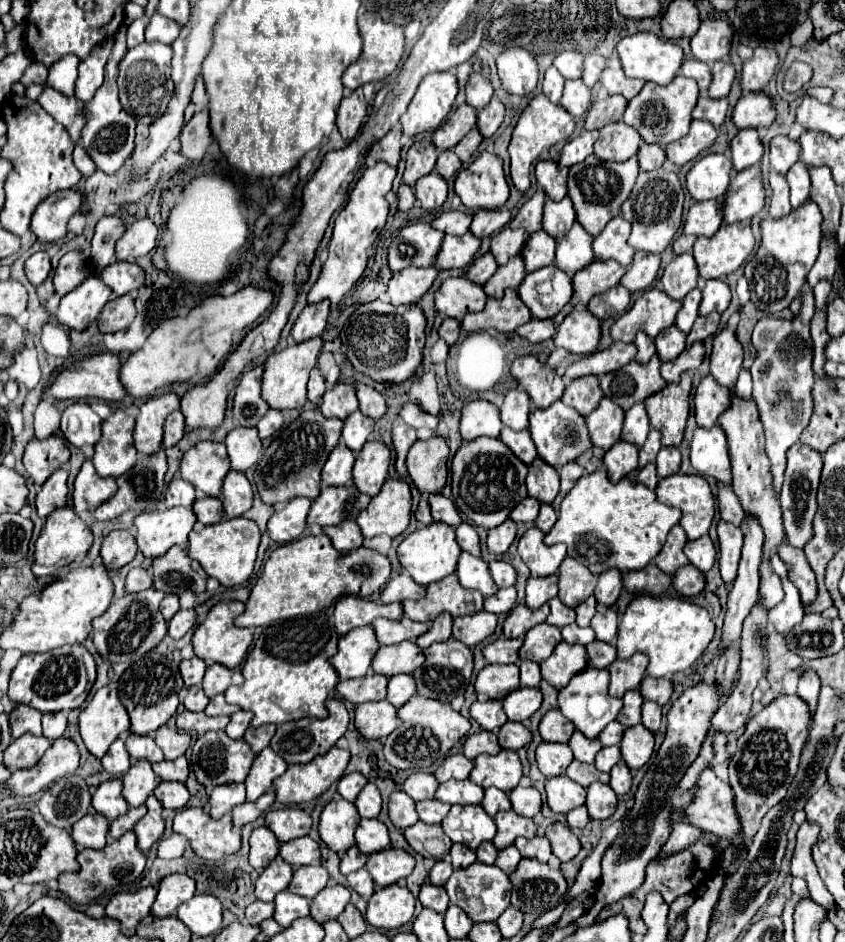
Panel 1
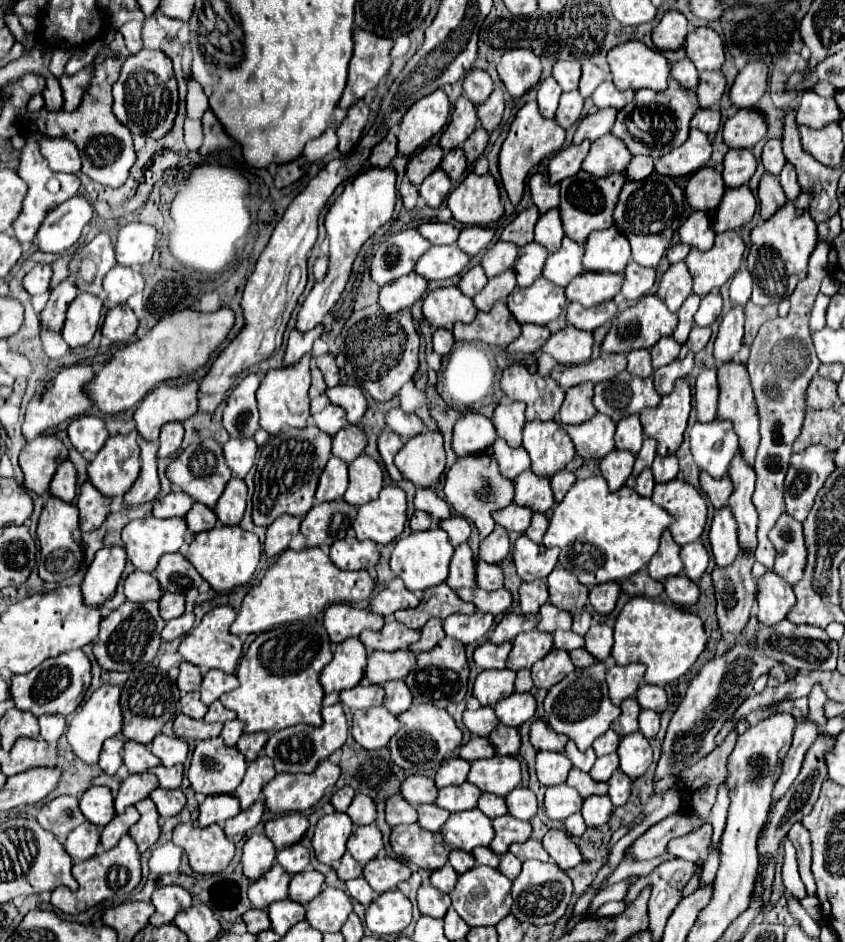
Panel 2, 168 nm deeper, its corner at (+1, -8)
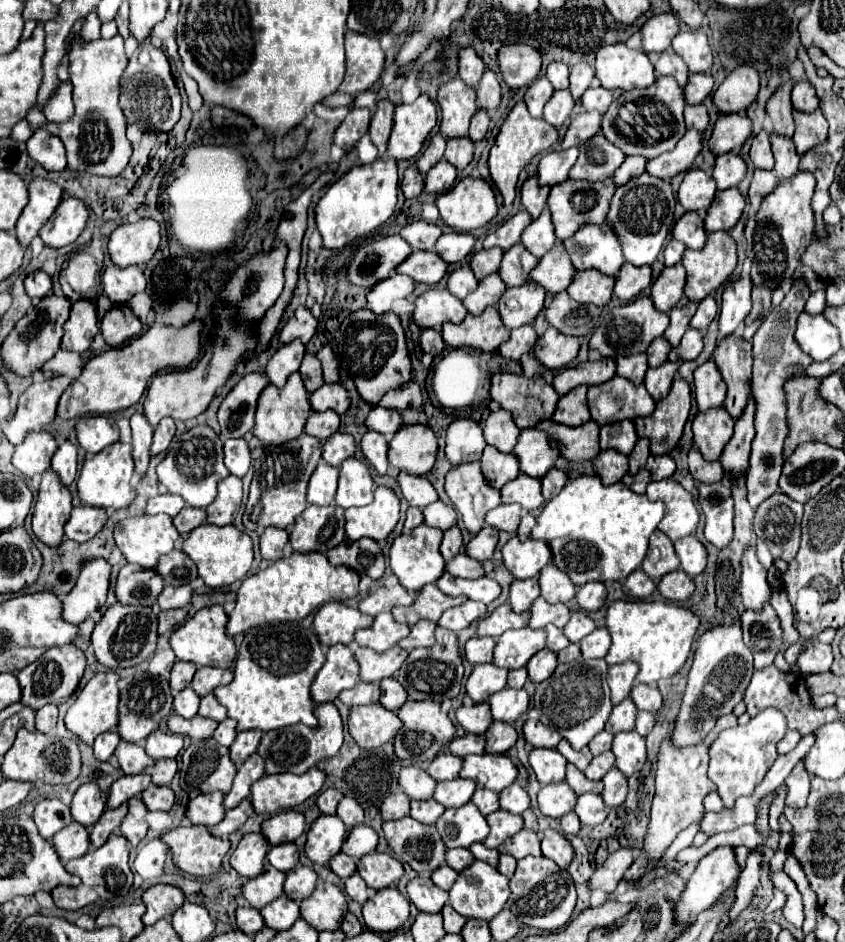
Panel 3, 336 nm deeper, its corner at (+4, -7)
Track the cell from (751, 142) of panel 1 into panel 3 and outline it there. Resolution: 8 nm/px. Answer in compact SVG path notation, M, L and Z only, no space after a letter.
M724 153L716 157L714 165L714 181L718 189L736 187L746 175L746 163L738 153Z

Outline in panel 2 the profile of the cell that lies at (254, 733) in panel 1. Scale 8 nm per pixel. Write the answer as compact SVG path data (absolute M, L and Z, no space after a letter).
M267 732L243 734L243 738L239 738L239 742L237 742L237 748L243 752L243 756L247 758L247 762L251 762L251 760L255 760L261 754L263 746L267 744L267 740L269 740Z

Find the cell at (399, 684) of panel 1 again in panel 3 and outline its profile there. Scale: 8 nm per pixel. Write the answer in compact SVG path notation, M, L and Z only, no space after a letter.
M388 677L388 679L382 679L380 681L380 689L382 689L382 697L380 697L380 703L390 709L390 711L398 711L404 701L406 701L406 689L394 679L394 677Z

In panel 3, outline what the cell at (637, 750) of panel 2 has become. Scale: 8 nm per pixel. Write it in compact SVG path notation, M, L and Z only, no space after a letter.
M636 731L616 733L612 743L612 753L616 755L616 767L626 775L634 775L642 769L646 761L646 743Z

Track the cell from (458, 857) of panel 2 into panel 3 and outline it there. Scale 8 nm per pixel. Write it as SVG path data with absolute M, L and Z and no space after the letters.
M448 849L446 851L446 863L456 869L456 871L462 871L466 869L468 865L474 863L474 855L470 853L470 849Z

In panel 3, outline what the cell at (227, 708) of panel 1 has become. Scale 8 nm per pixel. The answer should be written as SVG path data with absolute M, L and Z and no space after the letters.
M210 693L206 697L202 697L202 703L200 703L200 711L198 711L202 717L210 717L214 721L222 721L226 719L226 709L216 701L216 697Z

